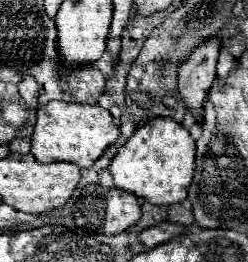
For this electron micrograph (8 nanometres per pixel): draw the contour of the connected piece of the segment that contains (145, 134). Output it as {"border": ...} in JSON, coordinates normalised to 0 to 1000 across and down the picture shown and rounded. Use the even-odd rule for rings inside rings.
{"border":[[[609,450],[480,565],[464,603],[440,626],[440,656],[464,687],[464,710],[577,748],[609,779],[681,786],[722,779],[754,756],[754,725],[778,687],[786,649],[786,534],[762,496],[722,473],[706,450]]]}

